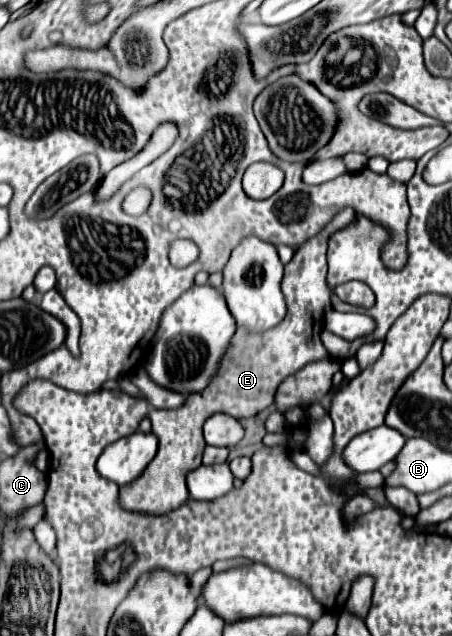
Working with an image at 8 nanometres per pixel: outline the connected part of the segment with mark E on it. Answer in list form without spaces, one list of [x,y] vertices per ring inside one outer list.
[[[343,208],[319,234],[311,236],[309,240],[305,240],[293,254],[293,260],[285,266],[285,276],[281,282],[285,300],[287,300],[287,316],[281,324],[277,324],[277,328],[271,328],[269,332],[263,332],[261,336],[245,336],[245,332],[241,332],[241,328],[237,328],[231,348],[225,354],[225,360],[221,362],[221,368],[217,372],[217,376],[213,378],[213,382],[209,384],[209,388],[205,388],[205,392],[197,392],[197,394],[189,394],[187,402],[177,408],[177,410],[149,410],[149,420],[153,424],[153,434],[159,438],[159,450],[155,460],[151,460],[151,464],[145,468],[145,472],[131,484],[121,486],[119,490],[119,504],[123,510],[127,512],[137,512],[137,514],[147,514],[147,516],[165,516],[173,510],[177,510],[179,506],[183,506],[189,500],[189,492],[185,486],[185,476],[201,466],[201,454],[203,454],[203,422],[217,414],[229,414],[233,418],[249,418],[255,416],[257,412],[265,410],[267,406],[273,404],[275,400],[275,392],[279,388],[279,384],[295,374],[297,370],[301,370],[305,364],[309,362],[317,362],[323,360],[325,356],[329,356],[325,352],[325,346],[321,344],[319,334],[323,332],[323,316],[325,316],[325,308],[331,306],[331,286],[327,284],[327,238],[331,236],[331,232],[345,228],[347,224],[351,224],[355,220],[355,210],[353,208]]]

